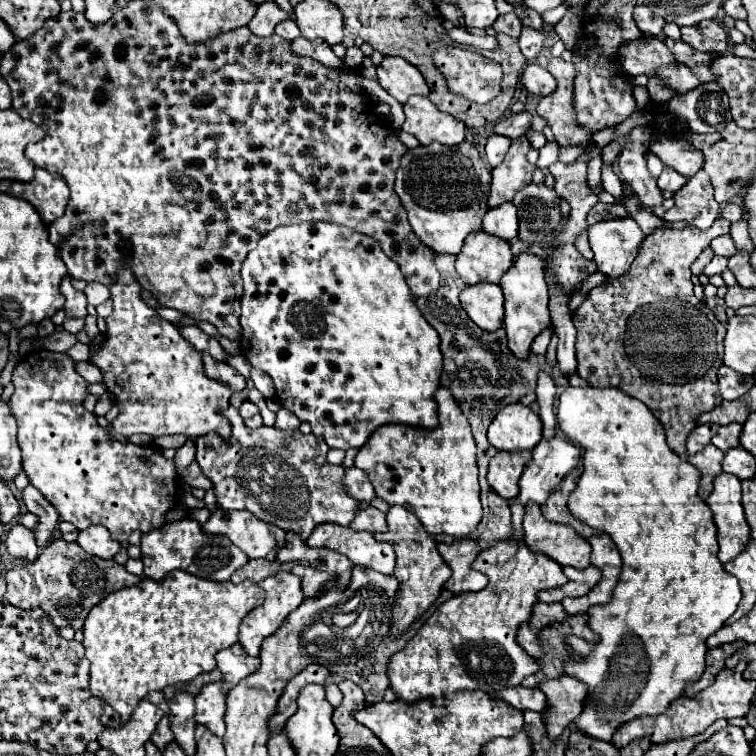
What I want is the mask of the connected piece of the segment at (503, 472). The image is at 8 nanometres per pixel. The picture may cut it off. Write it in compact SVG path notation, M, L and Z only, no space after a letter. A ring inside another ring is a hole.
M497 452L489 462L487 480L491 488L505 500L515 498L519 492L519 478L523 466L529 462L531 452Z

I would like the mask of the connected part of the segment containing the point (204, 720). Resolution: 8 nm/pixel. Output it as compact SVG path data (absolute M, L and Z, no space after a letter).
M221 682L205 684L203 690L195 696L195 722L207 726L215 736L223 738L225 724L225 696L221 692Z

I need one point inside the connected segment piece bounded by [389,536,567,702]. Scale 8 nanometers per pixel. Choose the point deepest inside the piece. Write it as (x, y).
(468, 643)

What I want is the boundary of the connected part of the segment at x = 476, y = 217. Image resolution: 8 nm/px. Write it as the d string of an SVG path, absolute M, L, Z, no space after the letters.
M467 140L457 146L433 142L407 150L401 158L395 192L407 210L413 232L435 254L459 254L465 236L473 230L481 230L481 220L489 210L489 172L479 150Z

